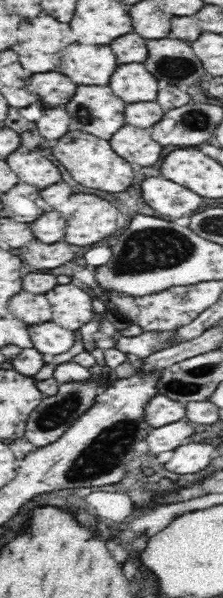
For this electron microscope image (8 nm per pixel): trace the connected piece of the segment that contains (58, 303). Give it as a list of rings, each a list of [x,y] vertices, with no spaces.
[[[73,283],[56,284],[54,289],[44,293],[52,308],[52,321],[60,327],[75,331],[83,328],[83,325],[92,321],[92,297],[85,293],[81,287],[77,287]]]

